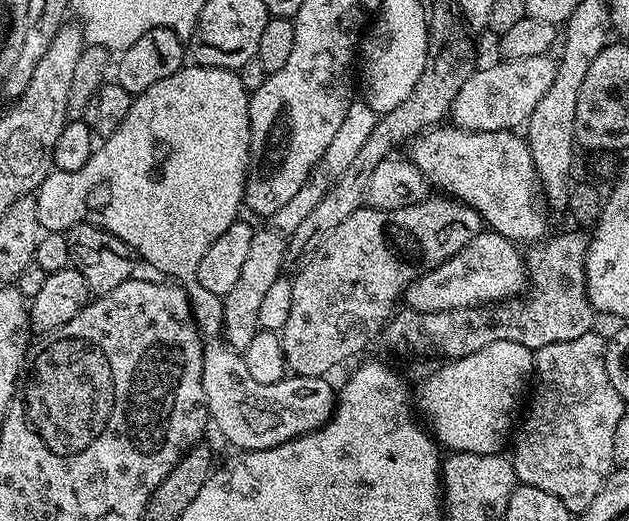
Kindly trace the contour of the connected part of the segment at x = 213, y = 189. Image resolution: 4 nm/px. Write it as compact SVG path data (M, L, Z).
M191 63L176 70L176 74L171 74L169 78L163 78L156 82L156 86L148 86L148 90L137 93L134 96L132 106L120 122L116 131L105 137L91 152L88 162L75 172L51 171L50 175L44 178L44 182L36 189L36 199L38 202L38 213L40 222L46 232L65 233L67 228L74 224L94 224L98 228L108 230L108 234L116 234L125 244L131 245L143 261L153 264L161 270L168 268L178 268L182 264L181 256L184 259L193 261L196 252L182 248L178 244L198 244L205 246L216 242L228 226L232 226L234 221L239 219L244 208L244 197L246 195L246 173L250 170L250 119L248 118L248 106L250 105L250 93L247 92L244 82L240 82L237 71L229 68L206 68L202 64Z

